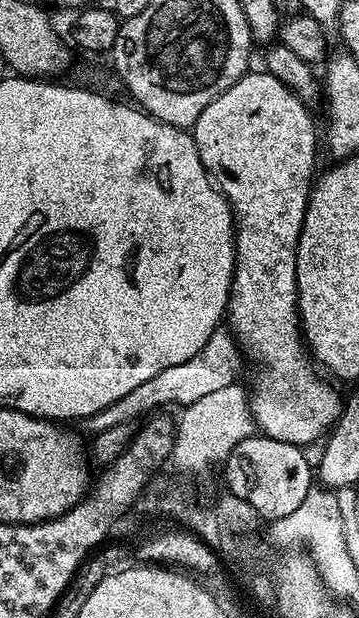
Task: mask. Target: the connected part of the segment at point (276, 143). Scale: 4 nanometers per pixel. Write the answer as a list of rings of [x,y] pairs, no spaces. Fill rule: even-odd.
[[[245,73],[235,84],[231,84],[231,88],[215,96],[215,100],[199,112],[199,120],[195,120],[191,133],[199,160],[203,160],[203,168],[233,209],[237,255],[229,293],[227,326],[244,357],[261,365],[248,395],[253,425],[264,437],[305,448],[308,442],[316,438],[324,439],[328,435],[343,405],[342,395],[337,395],[338,387],[328,377],[322,376],[311,361],[301,333],[301,318],[297,315],[297,245],[309,192],[315,181],[313,165],[317,162],[319,126],[317,130],[309,115],[310,107],[300,95],[294,93],[292,87],[285,86],[269,73],[253,73]]]

